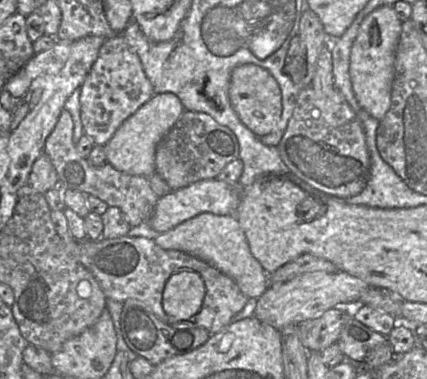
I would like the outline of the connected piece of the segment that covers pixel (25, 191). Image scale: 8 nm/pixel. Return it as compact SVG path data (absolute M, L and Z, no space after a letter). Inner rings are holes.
M42 152L33 163L26 183L19 189L18 199L35 193L44 194L47 190L58 186L59 180L56 170L50 158Z

